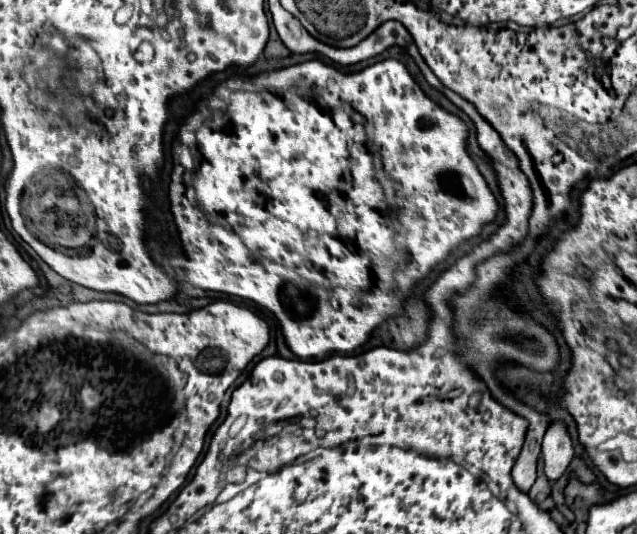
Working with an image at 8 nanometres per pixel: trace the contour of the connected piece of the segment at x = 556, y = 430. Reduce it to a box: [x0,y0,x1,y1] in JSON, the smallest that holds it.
[542,420,574,482]

